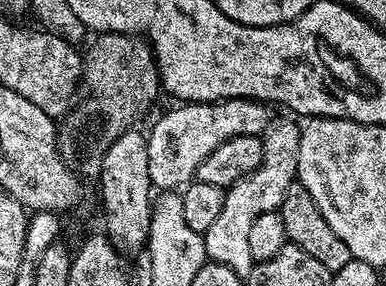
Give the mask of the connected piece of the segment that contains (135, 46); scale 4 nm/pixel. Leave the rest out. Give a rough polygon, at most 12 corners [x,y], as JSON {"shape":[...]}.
{"shape":[[135,34],[84,51],[82,97],[57,127],[81,176],[156,100],[157,57]]}

